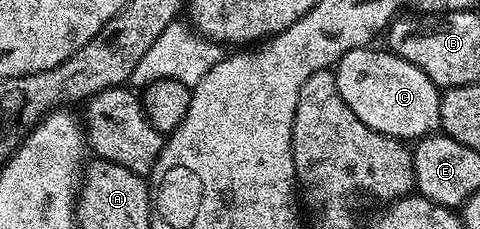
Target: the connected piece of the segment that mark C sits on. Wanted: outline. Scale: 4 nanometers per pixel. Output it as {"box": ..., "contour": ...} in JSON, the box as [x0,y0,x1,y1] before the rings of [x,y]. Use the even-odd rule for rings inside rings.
{"box":[334,46,441,140],"contour":[[[363,46],[351,50],[336,63],[334,73],[338,84],[338,96],[346,100],[346,108],[350,108],[350,112],[354,112],[354,116],[358,116],[358,120],[362,120],[366,128],[374,128],[374,132],[382,132],[391,138],[419,140],[428,134],[437,133],[440,130],[441,87],[435,86],[430,76],[426,76],[422,68],[410,64],[410,60],[402,60],[387,48],[376,49]]]}

